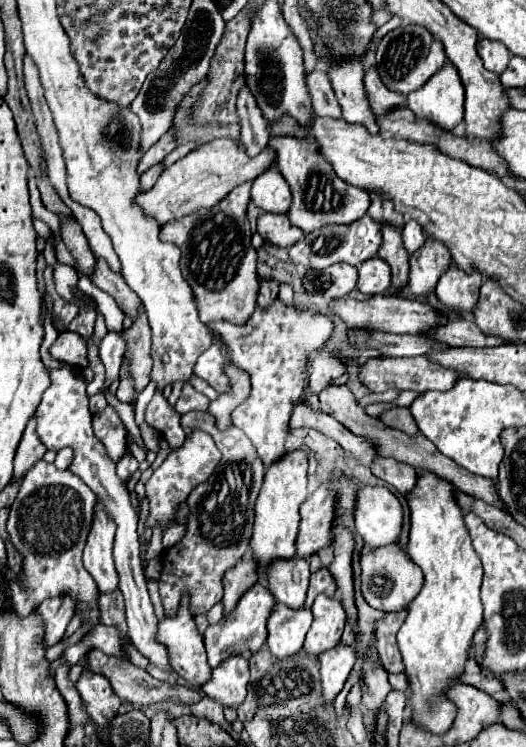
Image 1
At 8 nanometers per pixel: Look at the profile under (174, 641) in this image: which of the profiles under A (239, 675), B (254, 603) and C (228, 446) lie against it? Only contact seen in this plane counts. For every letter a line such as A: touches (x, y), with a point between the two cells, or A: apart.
A: touches (208, 680)
B: touches (206, 652)
C: touches (179, 607)

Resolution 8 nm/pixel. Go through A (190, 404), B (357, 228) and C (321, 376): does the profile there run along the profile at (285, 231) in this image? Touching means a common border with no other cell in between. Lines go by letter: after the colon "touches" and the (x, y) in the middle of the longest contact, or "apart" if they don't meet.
A: apart
B: touches (297, 241)
C: apart

